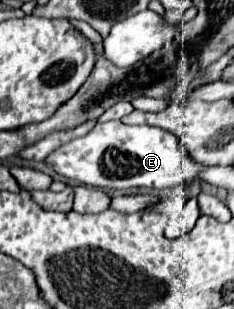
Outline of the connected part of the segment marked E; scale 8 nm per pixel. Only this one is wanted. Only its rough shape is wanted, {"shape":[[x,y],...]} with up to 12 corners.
{"shape":[[120,120],[46,162],[96,188],[202,182],[178,138]]}

